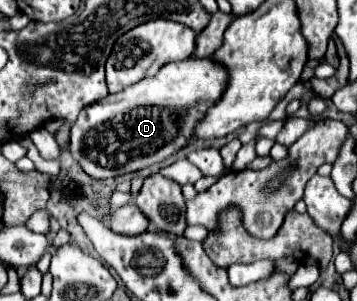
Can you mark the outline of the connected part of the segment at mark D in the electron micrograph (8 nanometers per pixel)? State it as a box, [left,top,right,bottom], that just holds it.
[70,57,228,179]

